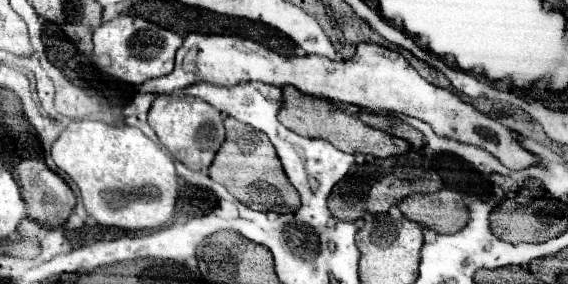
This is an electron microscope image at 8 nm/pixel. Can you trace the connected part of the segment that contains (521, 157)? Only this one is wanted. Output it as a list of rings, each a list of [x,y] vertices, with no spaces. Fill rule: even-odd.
[[[189,34],[183,42],[183,46],[177,50],[175,68],[171,74],[153,78],[145,84],[141,84],[139,92],[153,92],[153,94],[173,94],[181,92],[189,84],[197,82],[209,82],[215,86],[235,86],[239,82],[247,80],[261,80],[265,84],[273,86],[295,86],[299,92],[327,98],[335,102],[347,102],[355,104],[373,112],[399,112],[407,116],[415,116],[423,122],[427,122],[437,136],[453,138],[463,144],[471,144],[477,148],[485,148],[489,154],[493,154],[503,166],[511,170],[523,170],[529,166],[537,166],[539,160],[535,154],[525,150],[521,146],[519,136],[509,130],[507,126],[495,122],[493,118],[487,118],[485,114],[477,112],[471,104],[463,102],[457,94],[439,88],[425,78],[419,76],[419,72],[395,50],[389,50],[379,44],[359,44],[357,54],[347,62],[333,62],[325,56],[293,56],[285,58],[277,52],[247,40],[239,36],[203,36],[203,34]],[[189,50],[199,50],[195,56],[195,70],[185,72],[183,70],[183,58]]]

